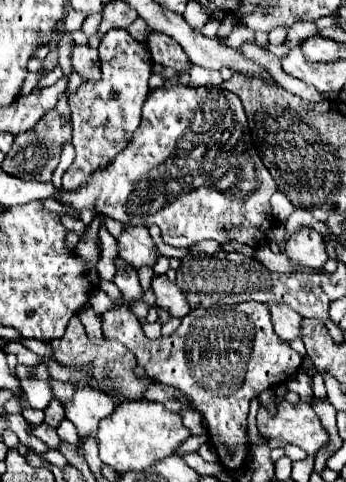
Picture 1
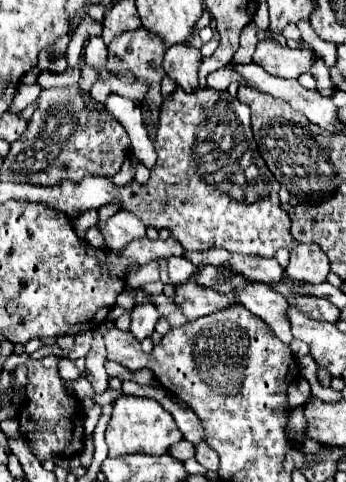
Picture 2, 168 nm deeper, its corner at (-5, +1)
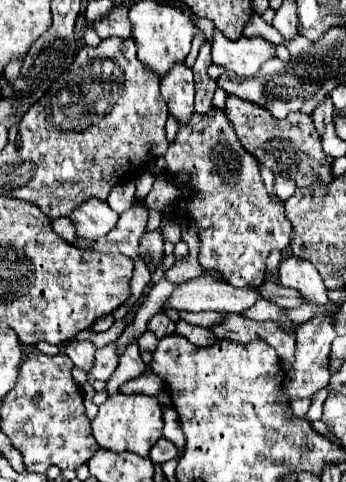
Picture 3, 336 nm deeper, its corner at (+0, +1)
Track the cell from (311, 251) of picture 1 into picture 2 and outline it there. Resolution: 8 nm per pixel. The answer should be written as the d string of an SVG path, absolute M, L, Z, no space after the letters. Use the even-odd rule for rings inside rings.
M298 244L290 250L290 262L286 266L286 276L296 282L318 284L324 282L330 272L330 262L326 254L316 244Z

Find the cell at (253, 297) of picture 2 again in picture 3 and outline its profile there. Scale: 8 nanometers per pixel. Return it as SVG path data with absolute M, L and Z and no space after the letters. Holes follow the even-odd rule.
M201 274L199 278L185 282L177 290L173 290L163 310L179 310L179 312L215 310L215 312L243 314L259 298L261 296L259 292L255 292L255 288L247 288L247 290L233 288L221 280L215 280L213 276Z

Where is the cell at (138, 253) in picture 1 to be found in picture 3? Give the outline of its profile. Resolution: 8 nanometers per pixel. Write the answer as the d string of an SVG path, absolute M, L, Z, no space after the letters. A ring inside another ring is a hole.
M91 198L83 202L83 206L77 206L75 212L69 214L69 218L75 224L77 238L97 240L115 228L119 214L113 212L107 202Z

